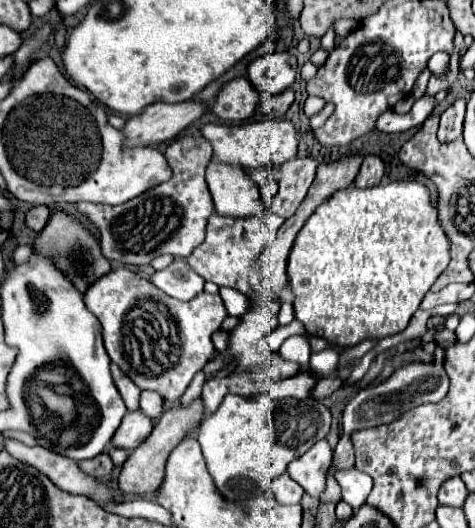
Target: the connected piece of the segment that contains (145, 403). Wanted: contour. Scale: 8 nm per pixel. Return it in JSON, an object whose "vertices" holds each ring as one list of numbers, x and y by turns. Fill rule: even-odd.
{"vertices":[[142,392,142,396,140,396,140,410,148,418,152,418,152,420,160,418,162,408,164,408,164,400,158,394,154,394,154,392]]}

